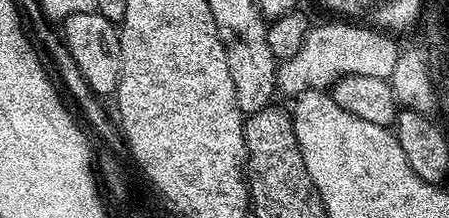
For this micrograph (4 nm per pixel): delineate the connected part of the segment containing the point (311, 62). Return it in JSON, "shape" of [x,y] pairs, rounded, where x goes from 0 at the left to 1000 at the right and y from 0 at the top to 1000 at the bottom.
{"shape":[[[786,96],[715,106],[690,119],[675,206],[646,261],[624,275],[617,312],[617,399],[624,431],[659,445],[686,417],[724,417],[739,404],[766,344],[806,344],[864,362],[880,317],[889,248],[875,170],[833,133],[829,119],[793,124]]]}

